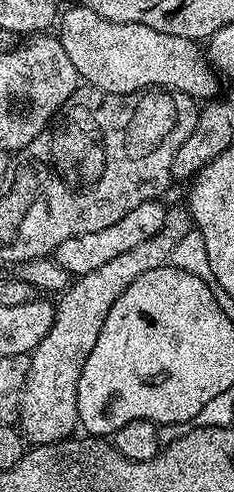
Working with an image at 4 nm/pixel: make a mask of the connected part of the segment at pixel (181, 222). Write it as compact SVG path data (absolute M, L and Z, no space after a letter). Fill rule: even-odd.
M167 208L164 227L152 235L152 239L132 247L132 251L124 251L124 255L116 255L116 259L96 267L96 271L81 274L57 298L52 331L48 331L34 352L29 354L30 370L26 390L22 392L22 402L18 408L17 424L23 438L31 446L51 445L67 440L79 428L80 371L84 371L84 363L88 363L88 355L92 355L92 347L96 347L96 339L100 339L100 330L104 327L104 319L108 319L112 303L116 303L116 299L120 299L120 295L124 295L124 291L128 291L128 287L132 287L140 275L170 264L172 251L180 239L188 235L191 227L189 208Z

